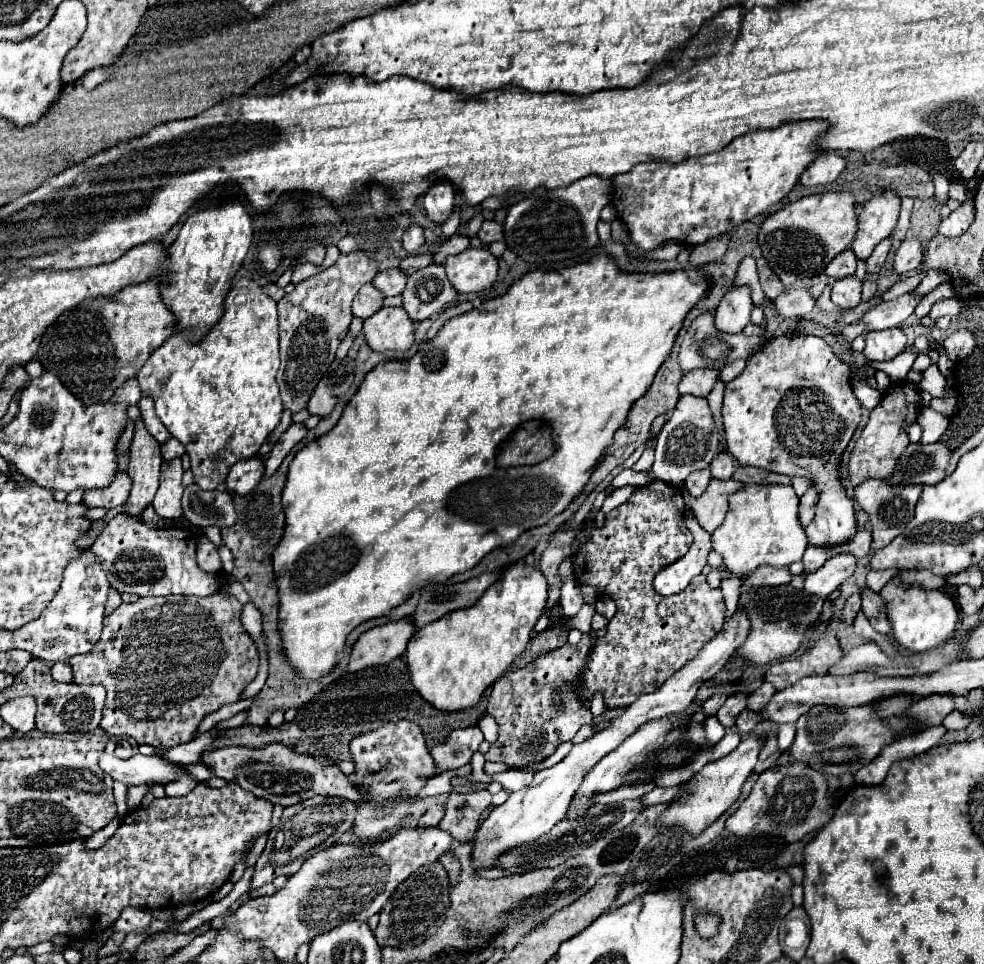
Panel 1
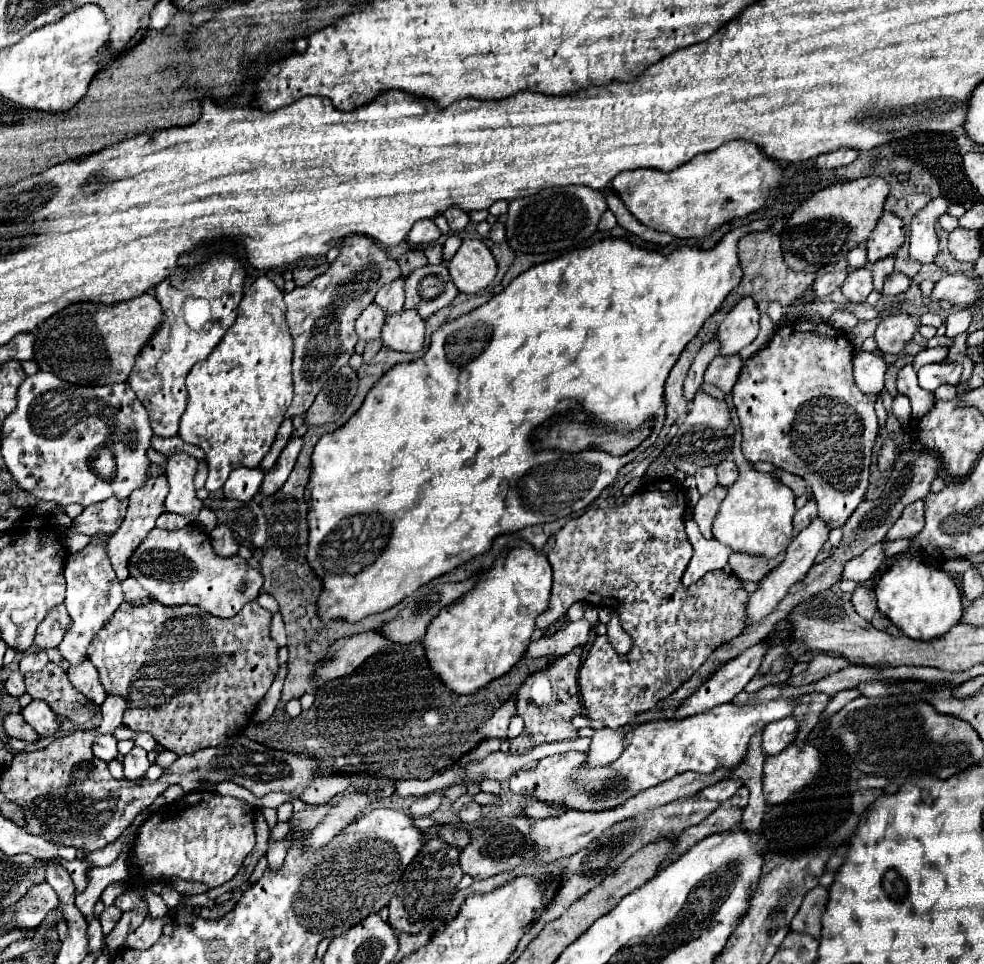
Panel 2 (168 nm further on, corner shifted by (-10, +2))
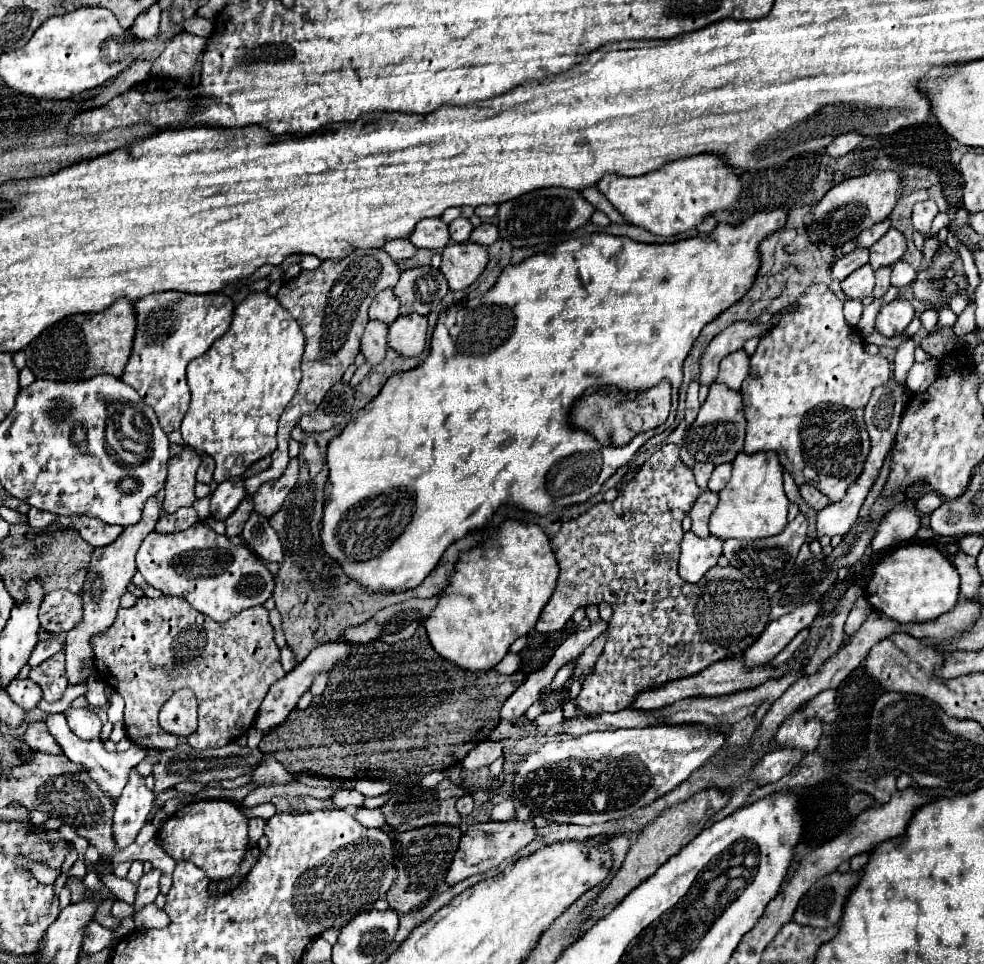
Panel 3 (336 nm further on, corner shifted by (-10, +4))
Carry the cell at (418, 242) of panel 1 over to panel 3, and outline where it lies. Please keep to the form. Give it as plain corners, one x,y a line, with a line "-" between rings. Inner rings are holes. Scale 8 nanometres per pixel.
422,219
412,231
410,241
422,249
442,249
450,241
448,225
442,219

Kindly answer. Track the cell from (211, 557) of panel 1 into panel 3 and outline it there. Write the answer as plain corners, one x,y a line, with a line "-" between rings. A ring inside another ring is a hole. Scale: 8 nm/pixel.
248,495
248,497
238,505
238,509
226,519
226,537
228,537
228,539
240,535
246,519
248,519
248,515
250,515
250,509
254,509
254,503
252,503
252,497

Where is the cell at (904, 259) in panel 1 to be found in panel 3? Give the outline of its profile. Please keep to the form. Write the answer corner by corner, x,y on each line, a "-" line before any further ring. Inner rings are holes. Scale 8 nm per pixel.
920,201
914,205
912,209
912,223
914,223
914,229
922,235
926,235
930,231
930,225
934,221
934,217
938,215
938,207
934,201

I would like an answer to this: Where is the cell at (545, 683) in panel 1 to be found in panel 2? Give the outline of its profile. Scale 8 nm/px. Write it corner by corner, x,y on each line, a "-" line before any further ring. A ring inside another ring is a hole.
584,647
574,649
572,653
556,659
548,669
534,673
514,695
518,703
518,715
526,723
526,733
518,735
510,743
510,751
522,753
532,745
540,745
544,741
560,741
560,739
570,739
578,737
578,731
570,723
572,717
582,715
584,709
580,705
580,691
578,691
578,667
582,659

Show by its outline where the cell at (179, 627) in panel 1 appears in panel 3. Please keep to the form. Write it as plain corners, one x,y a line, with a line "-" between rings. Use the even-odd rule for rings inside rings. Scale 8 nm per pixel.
140,597
134,607
118,609
116,621
108,627
108,631
92,637
92,651
100,679
126,701
124,725
128,737
144,749
174,749
178,745
178,737
166,733
158,725
158,713
174,691
184,687
194,691
198,699
198,729
188,737
188,745
194,749
208,749
242,737
254,725
260,703
264,701
270,685
284,675
280,649
274,643
274,629
268,621
268,611
262,605
242,611
228,623
216,623
180,597

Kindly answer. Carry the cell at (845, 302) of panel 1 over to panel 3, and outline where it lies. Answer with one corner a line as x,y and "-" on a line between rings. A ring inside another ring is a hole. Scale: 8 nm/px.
868,265
856,269
842,281
842,291
846,293
848,299
864,299
872,293
872,289
874,289
874,271

